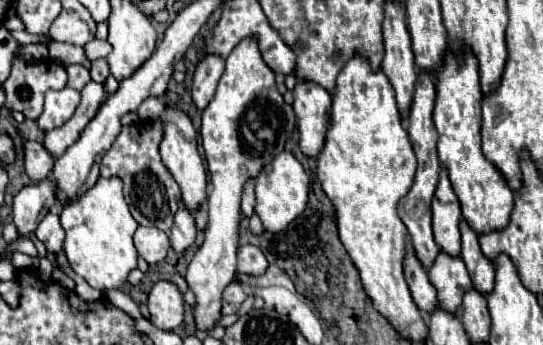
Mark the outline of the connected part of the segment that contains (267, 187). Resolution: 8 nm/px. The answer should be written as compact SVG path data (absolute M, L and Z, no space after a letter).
M283 151L257 177L255 195L257 195L255 213L259 215L265 231L281 233L299 213L303 213L309 199L309 177L297 159L289 151Z

